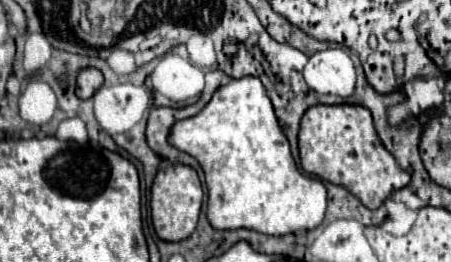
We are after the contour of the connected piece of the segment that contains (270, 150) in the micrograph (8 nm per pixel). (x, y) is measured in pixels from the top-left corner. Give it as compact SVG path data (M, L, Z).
M242 77L242 79L232 79L228 85L220 87L220 91L216 91L216 95L210 99L210 103L204 107L204 111L200 111L200 115L194 115L192 119L184 119L180 123L176 123L176 127L172 127L172 145L178 147L180 151L186 151L190 153L192 157L198 159L198 163L202 165L204 169L204 175L206 175L206 187L208 187L208 221L214 229L252 229L252 231L258 231L258 233L264 233L264 235L276 235L276 237L282 237L282 235L288 235L288 233L296 233L300 229L316 229L322 219L324 219L324 213L326 213L326 187L320 179L314 179L314 177L308 177L308 175L302 175L294 163L294 157L290 153L290 143L276 119L276 113L274 113L274 105L262 85L262 81L258 77Z

